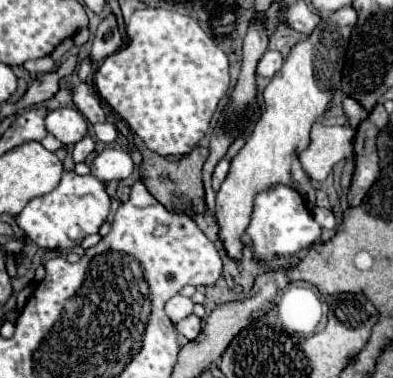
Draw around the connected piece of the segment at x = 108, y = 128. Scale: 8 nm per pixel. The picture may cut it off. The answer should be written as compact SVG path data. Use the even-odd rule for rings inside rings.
M103 122L103 124L95 124L95 134L101 142L105 144L113 144L117 140L117 130L111 122Z

